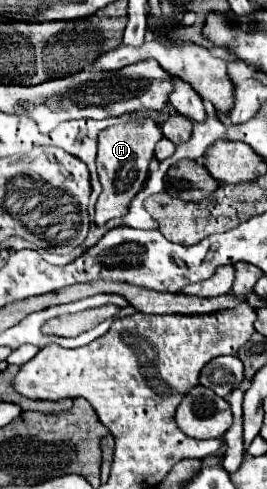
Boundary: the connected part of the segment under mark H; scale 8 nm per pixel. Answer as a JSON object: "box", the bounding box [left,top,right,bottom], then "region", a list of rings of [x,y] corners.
{"box":[95,119,161,225],"region":[[[151,119],[145,121],[143,127],[135,123],[119,123],[111,125],[99,135],[99,153],[97,153],[97,171],[103,185],[103,193],[99,195],[95,207],[95,225],[105,225],[109,219],[123,217],[129,209],[129,201],[143,189],[145,179],[149,175],[149,163],[153,159],[155,143],[161,139],[161,131],[157,123]]]}

